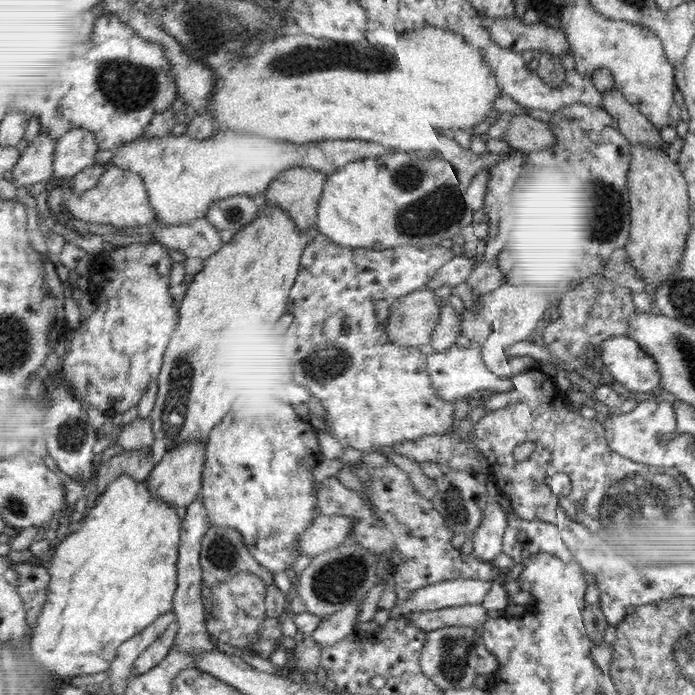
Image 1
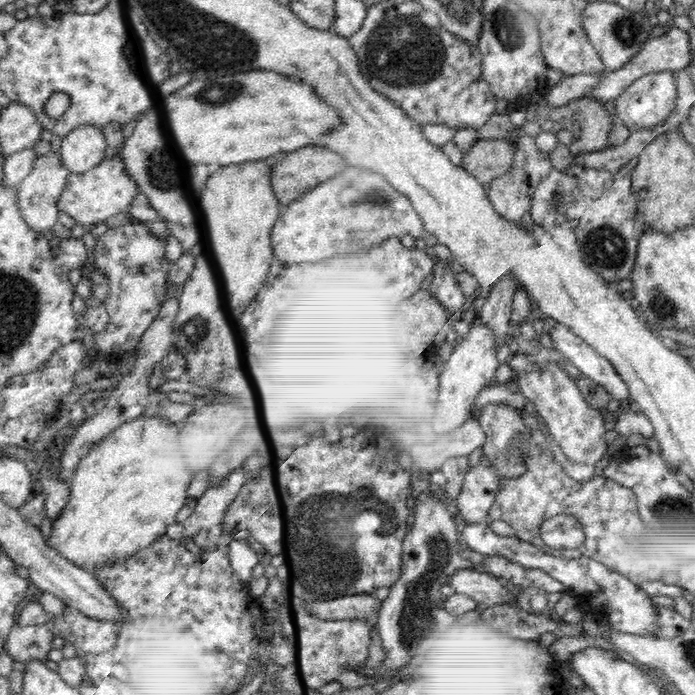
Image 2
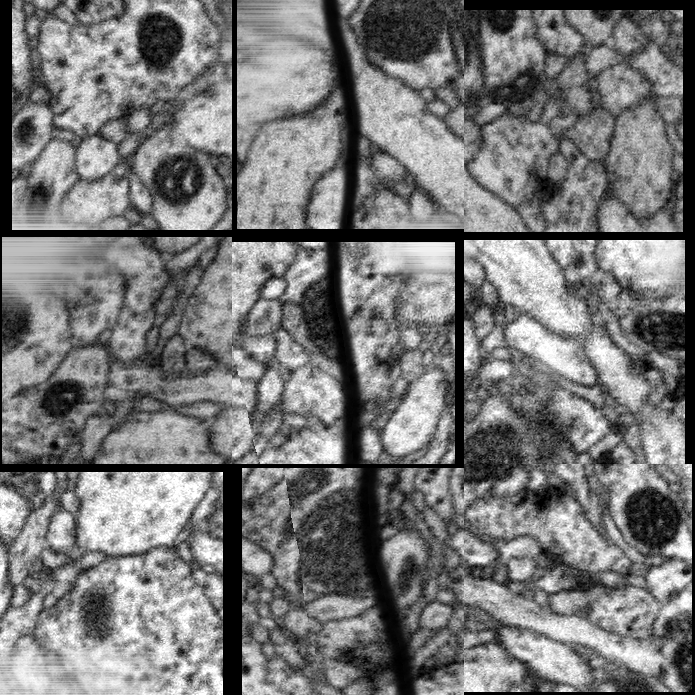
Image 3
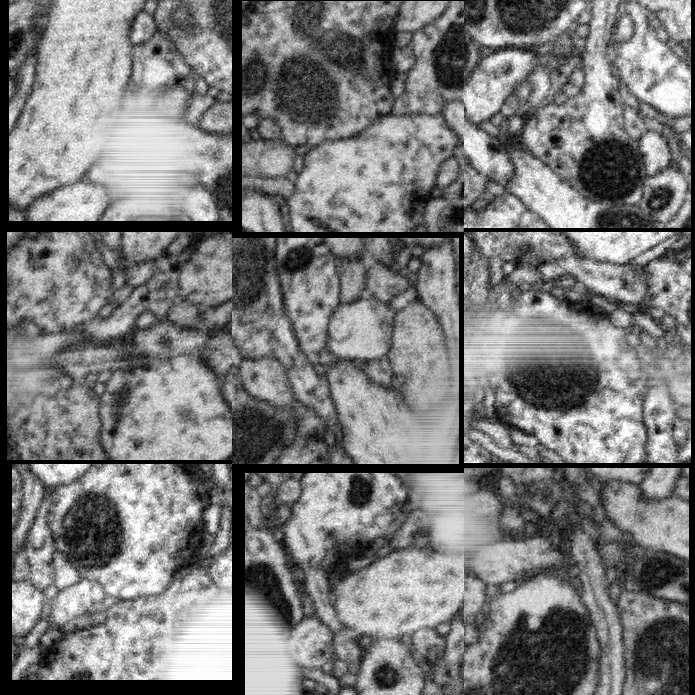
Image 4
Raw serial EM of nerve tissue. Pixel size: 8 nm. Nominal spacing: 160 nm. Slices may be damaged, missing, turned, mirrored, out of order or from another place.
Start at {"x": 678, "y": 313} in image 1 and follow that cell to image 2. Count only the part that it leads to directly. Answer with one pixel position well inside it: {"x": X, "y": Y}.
{"x": 679, "y": 279}

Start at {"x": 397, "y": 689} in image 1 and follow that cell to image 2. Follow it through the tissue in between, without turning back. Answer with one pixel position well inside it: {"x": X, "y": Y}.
{"x": 319, "y": 651}

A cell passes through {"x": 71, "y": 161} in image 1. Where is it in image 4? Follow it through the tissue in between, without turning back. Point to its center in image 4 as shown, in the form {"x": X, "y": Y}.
{"x": 312, "y": 645}

